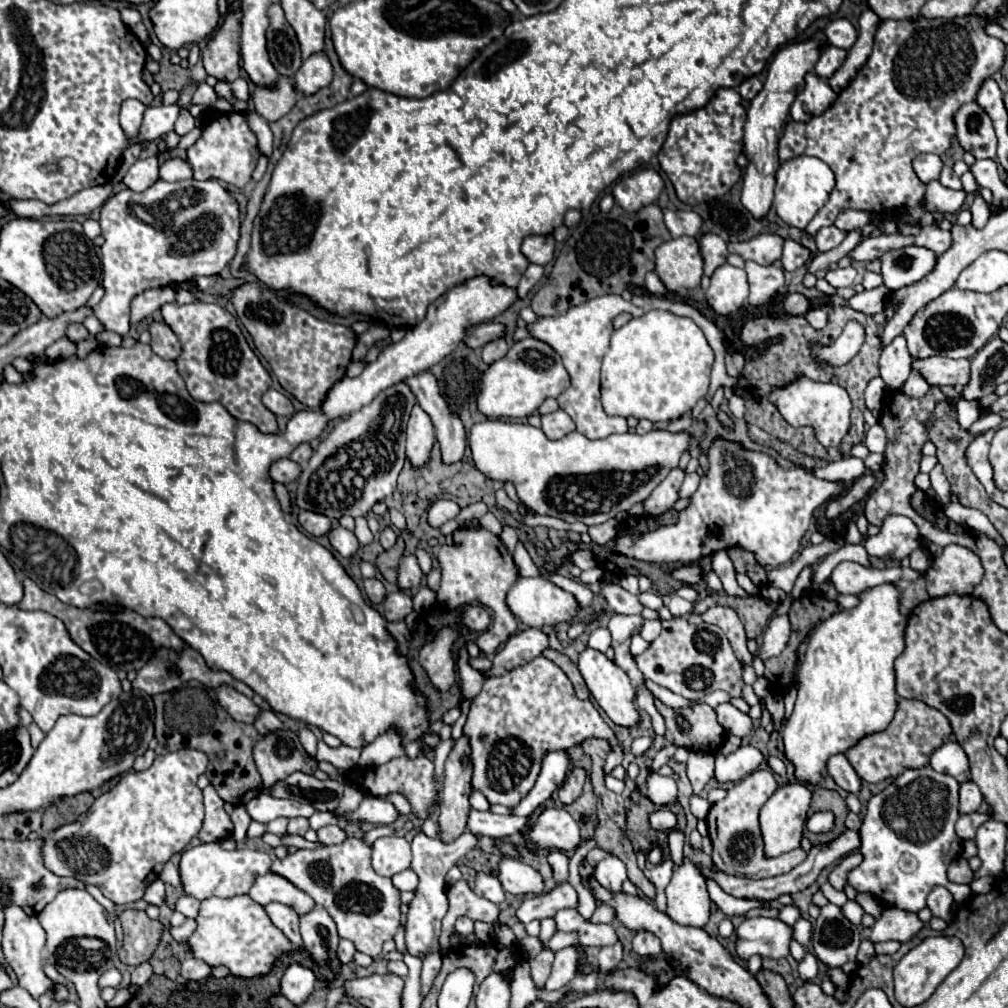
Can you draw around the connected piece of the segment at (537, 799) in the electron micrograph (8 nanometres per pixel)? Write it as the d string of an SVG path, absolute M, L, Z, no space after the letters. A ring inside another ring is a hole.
M565 752L547 754L543 758L541 772L539 772L539 778L537 778L533 790L519 802L519 806L513 808L513 814L517 814L517 816L533 814L563 784L565 776L567 776L567 768L569 768L569 760L567 760Z

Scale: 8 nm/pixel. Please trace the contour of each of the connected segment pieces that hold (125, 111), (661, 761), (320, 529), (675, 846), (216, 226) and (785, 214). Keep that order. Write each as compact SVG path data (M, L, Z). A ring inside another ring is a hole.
M129 98L127 102L123 102L123 106L121 106L121 128L129 136L133 136L139 130L141 122L143 122L145 108L147 108L145 104L141 104L139 100L133 100L133 98Z
M667 744L663 748L661 748L656 754L653 760L651 770L655 772L658 769L660 769L663 765L667 764L671 756L672 756L672 744Z
M299 512L299 524L301 528L311 534L311 536L323 536L331 530L331 520L323 514L315 514L315 512Z
M669 830L669 852L671 852L671 860L673 864L681 864L683 860L683 842L685 842L685 834L681 830Z
M157 180L145 192L125 188L111 196L101 208L99 222L105 238L101 246L105 296L93 314L107 330L125 336L129 332L129 304L145 288L179 286L193 276L217 274L233 260L241 212L237 200L217 180ZM169 194L185 196L185 206L179 206L165 226L153 226L155 210Z
M795 156L787 162L781 162L779 170L775 172L775 198L773 198L773 208L777 210L779 218L795 228L805 230L805 226L811 222L815 212L827 202L831 190L835 188L835 176L831 168L815 158L815 156Z

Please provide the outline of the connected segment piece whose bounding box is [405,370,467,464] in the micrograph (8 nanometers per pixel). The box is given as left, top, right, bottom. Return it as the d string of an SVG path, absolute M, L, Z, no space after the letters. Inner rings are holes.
M425 370L423 374L405 378L405 384L411 386L411 390L417 396L419 406L429 414L435 426L443 464L453 464L453 462L463 460L465 446L467 446L465 428L463 428L461 418L451 410L447 398L443 398L439 380L429 370Z

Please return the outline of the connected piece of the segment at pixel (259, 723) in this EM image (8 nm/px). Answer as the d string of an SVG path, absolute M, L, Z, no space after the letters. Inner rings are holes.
M261 710L259 716L255 718L253 726L257 728L259 734L269 734L269 732L273 732L273 730L279 730L283 724L281 724L281 720L273 714L273 710Z

